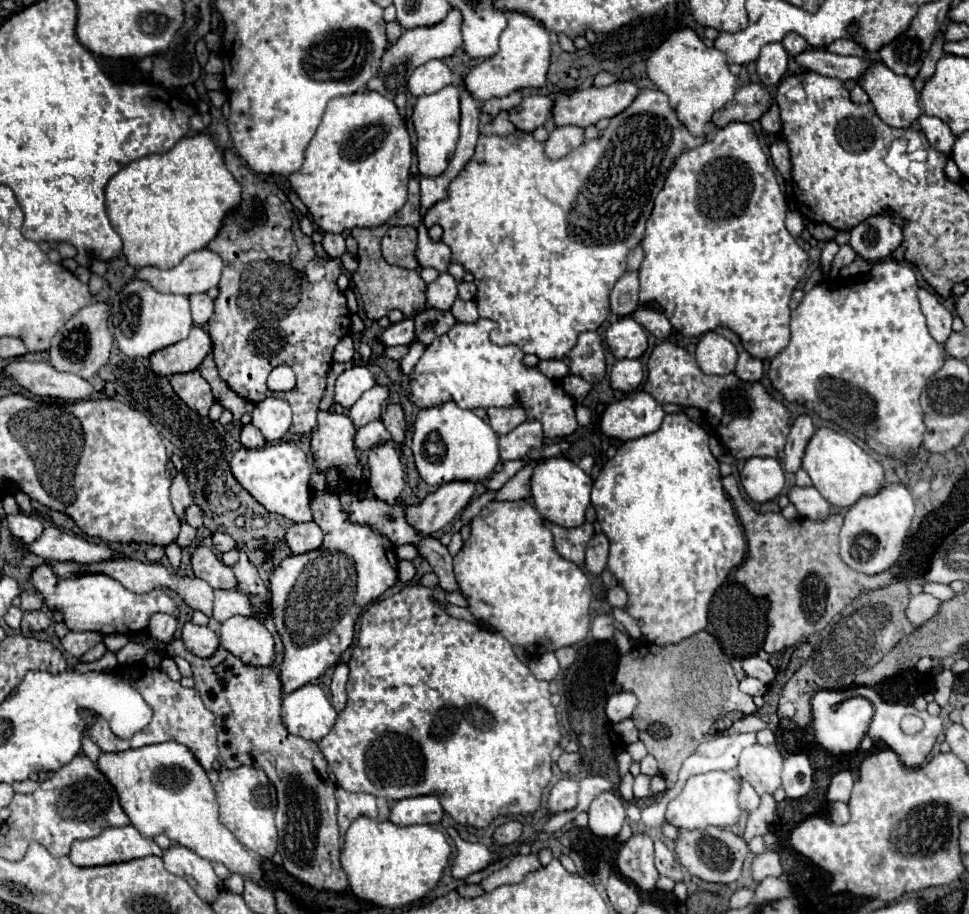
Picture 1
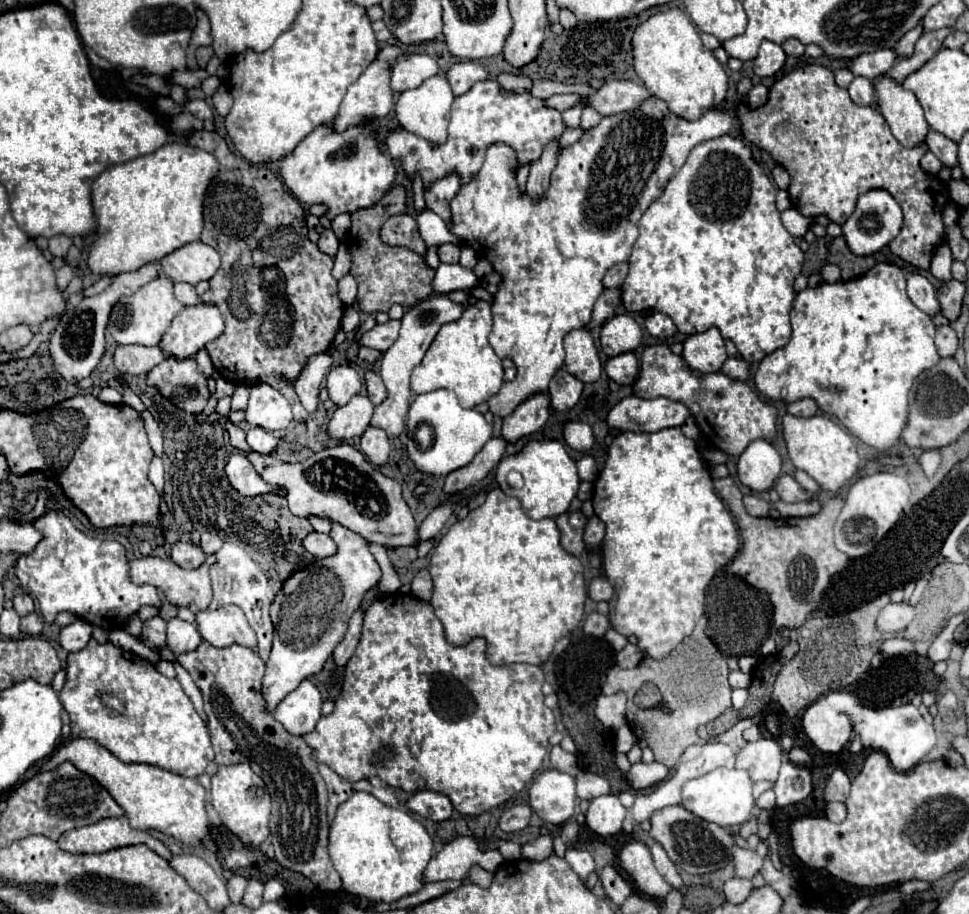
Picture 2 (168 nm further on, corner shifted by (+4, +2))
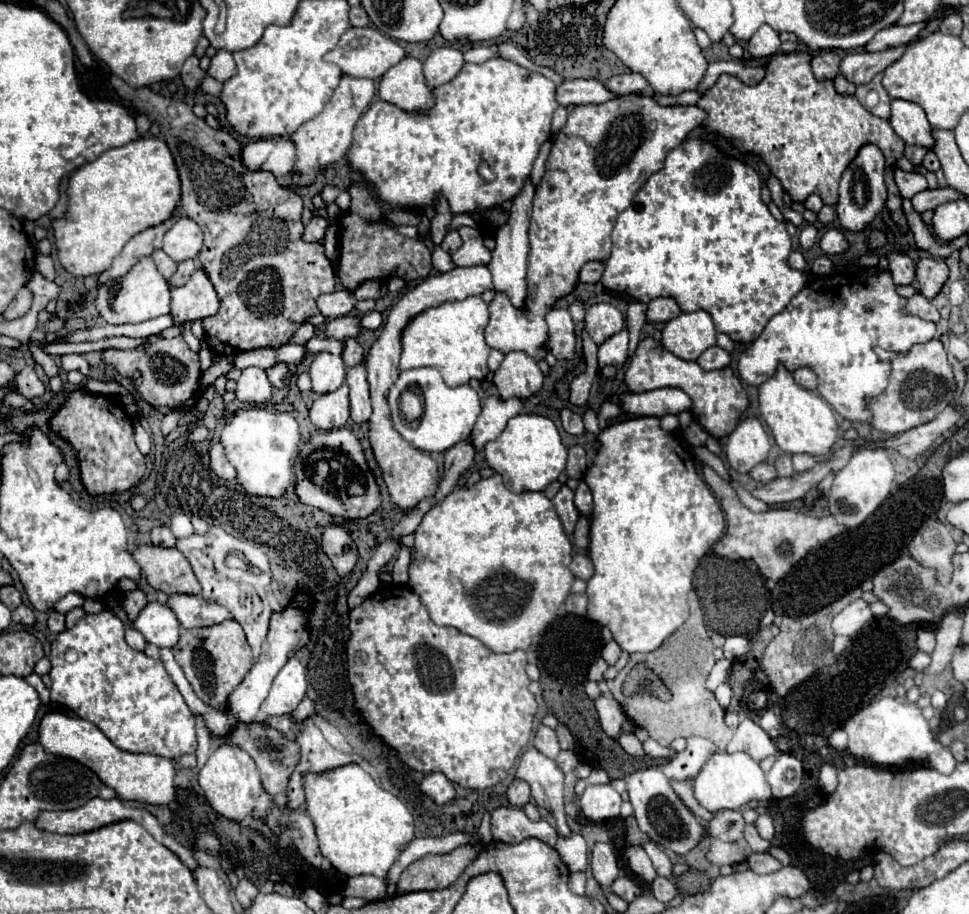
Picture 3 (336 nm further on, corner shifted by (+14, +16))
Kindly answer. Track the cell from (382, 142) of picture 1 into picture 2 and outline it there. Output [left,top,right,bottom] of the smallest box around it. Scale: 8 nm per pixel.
[280,122,396,220]

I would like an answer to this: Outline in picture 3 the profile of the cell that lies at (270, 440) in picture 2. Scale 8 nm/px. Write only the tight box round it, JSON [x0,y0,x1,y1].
[220,406,300,498]

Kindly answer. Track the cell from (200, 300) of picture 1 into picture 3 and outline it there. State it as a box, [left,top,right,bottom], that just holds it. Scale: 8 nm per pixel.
[150,250,176,278]

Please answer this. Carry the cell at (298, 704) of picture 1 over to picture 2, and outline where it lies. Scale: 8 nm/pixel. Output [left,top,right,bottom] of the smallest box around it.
[274,680,322,736]

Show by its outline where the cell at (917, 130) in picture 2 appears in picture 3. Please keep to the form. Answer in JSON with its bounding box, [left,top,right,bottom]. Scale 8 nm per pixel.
[890,100,934,150]

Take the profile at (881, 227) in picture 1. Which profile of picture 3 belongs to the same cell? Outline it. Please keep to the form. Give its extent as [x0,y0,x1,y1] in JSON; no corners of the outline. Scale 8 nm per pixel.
[836,144,886,230]

